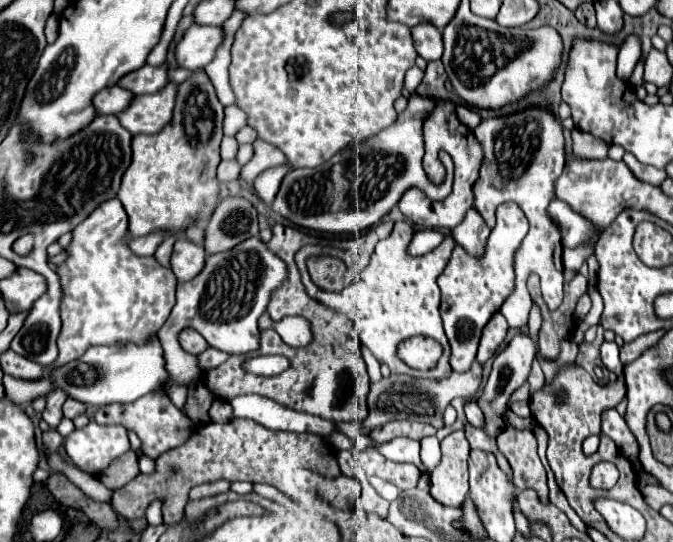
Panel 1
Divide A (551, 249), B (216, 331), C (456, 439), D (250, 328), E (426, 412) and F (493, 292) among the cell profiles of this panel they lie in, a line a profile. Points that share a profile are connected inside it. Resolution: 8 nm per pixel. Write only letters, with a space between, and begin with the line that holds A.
A
B D
C
E
F

